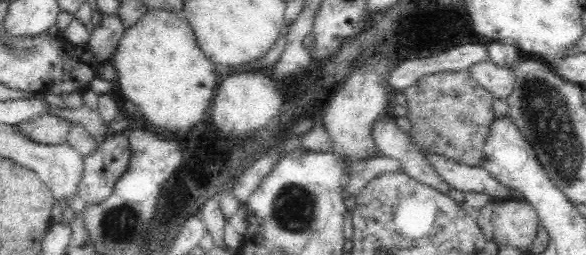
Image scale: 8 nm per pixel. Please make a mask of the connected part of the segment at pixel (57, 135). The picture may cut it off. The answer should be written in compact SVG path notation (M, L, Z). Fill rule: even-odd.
M48 114L16 124L18 132L26 134L38 144L60 145L67 143L72 124L68 120Z

